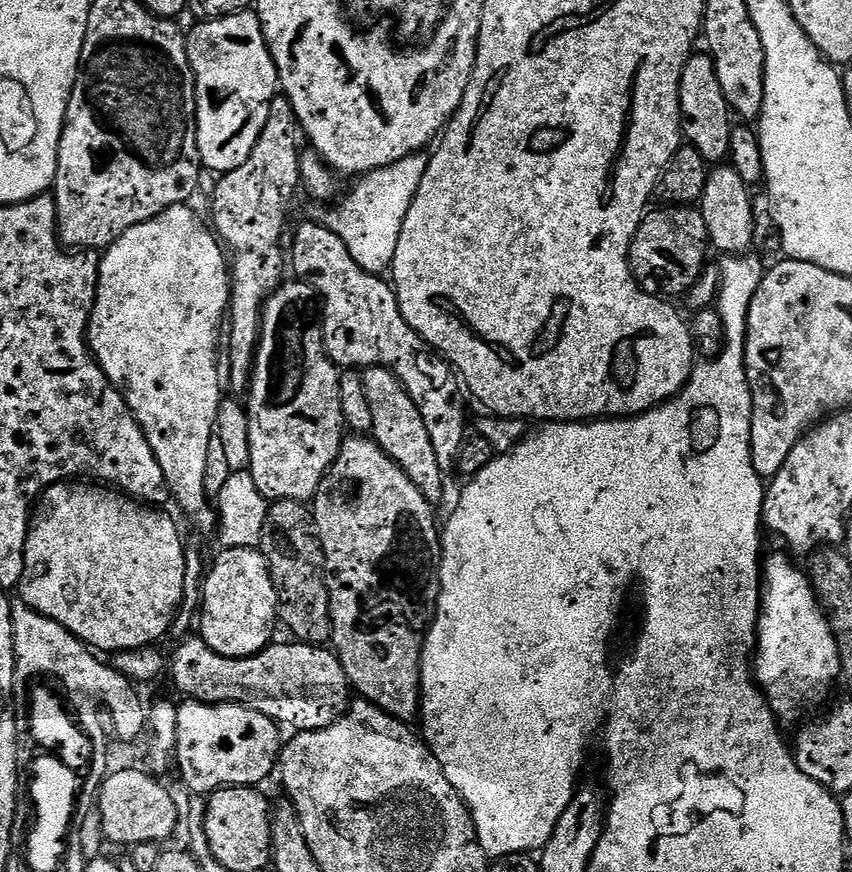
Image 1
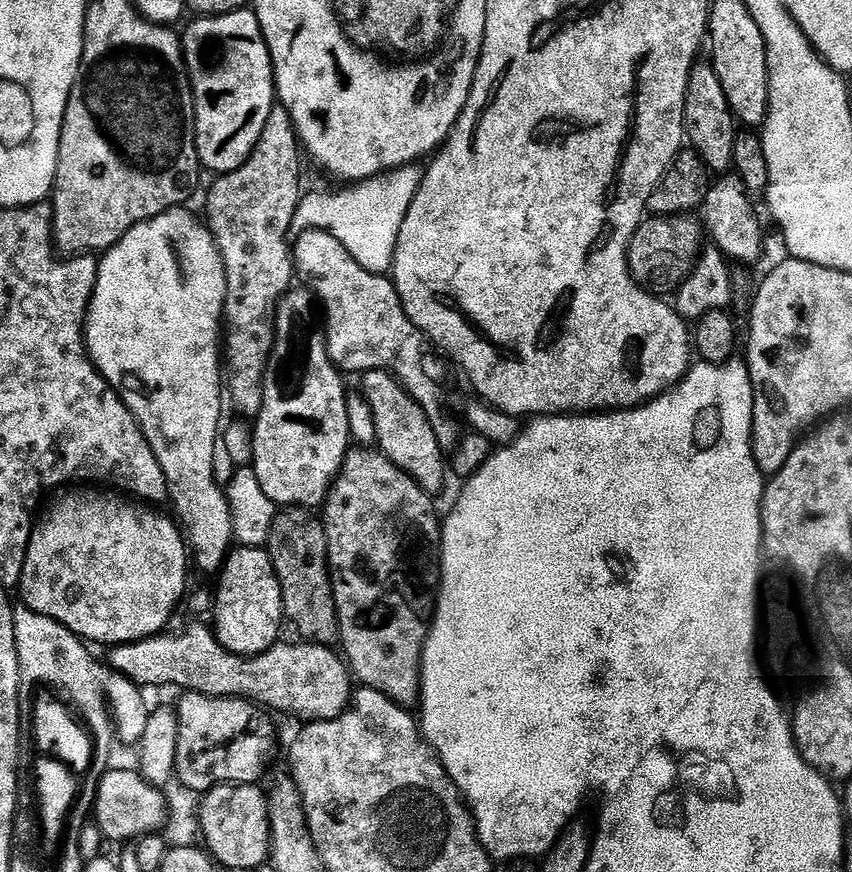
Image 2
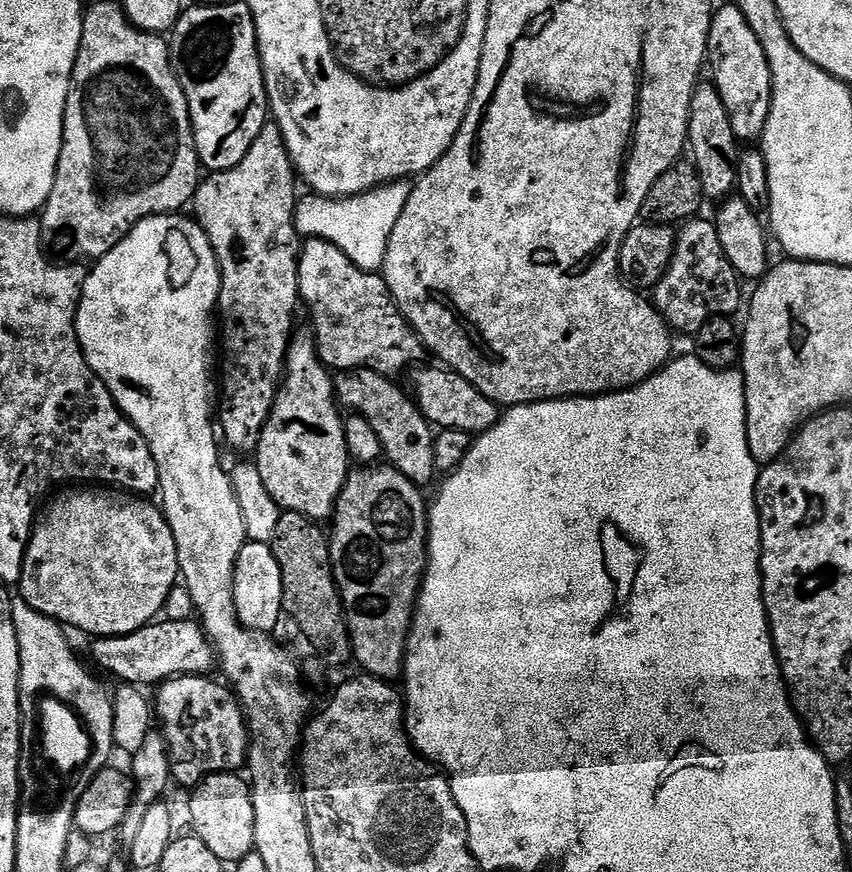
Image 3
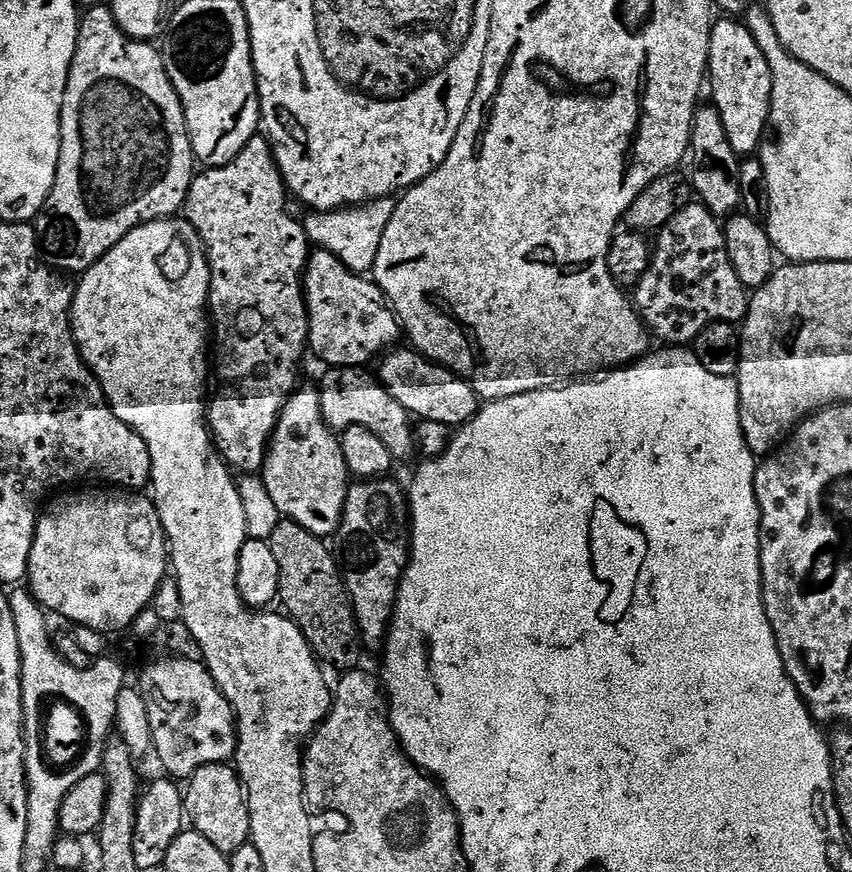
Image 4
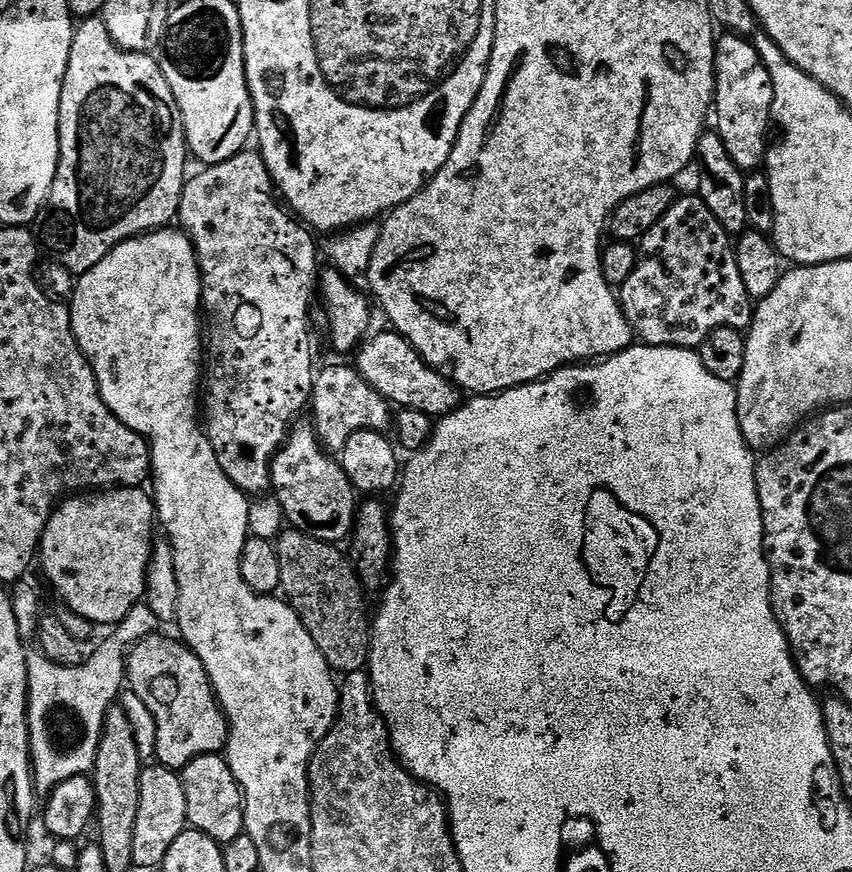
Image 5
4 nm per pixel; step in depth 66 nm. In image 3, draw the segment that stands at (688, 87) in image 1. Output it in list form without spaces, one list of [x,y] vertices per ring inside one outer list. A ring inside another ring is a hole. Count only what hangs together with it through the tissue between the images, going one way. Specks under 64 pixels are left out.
[[[711,82],[697,84],[694,98],[690,98],[686,148],[701,180],[704,195],[709,201],[720,202],[736,192],[738,141],[734,128],[730,126],[730,114],[726,114],[726,106],[722,106],[722,98],[718,94],[716,85]]]

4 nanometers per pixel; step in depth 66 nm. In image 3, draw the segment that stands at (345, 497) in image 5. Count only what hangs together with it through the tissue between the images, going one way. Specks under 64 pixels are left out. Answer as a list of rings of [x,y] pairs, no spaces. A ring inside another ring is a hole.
[[[311,323],[297,327],[288,343],[288,356],[284,359],[284,375],[280,377],[280,388],[276,391],[274,406],[266,418],[259,442],[256,443],[254,463],[262,476],[262,483],[270,498],[283,511],[297,512],[317,522],[328,522],[336,511],[336,499],[350,471],[350,457],[346,446],[344,420],[336,399],[334,376],[325,368],[316,353],[316,334]]]

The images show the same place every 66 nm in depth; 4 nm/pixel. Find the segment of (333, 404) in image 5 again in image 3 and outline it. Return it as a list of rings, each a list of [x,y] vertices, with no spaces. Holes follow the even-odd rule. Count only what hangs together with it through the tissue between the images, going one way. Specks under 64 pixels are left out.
[[[352,368],[349,372],[336,372],[334,376],[334,385],[336,388],[336,399],[349,413],[366,418],[370,426],[374,426],[374,434],[378,434],[378,442],[382,442],[382,450],[387,463],[417,486],[425,486],[432,480],[432,476],[437,475],[435,466],[435,446],[434,428],[428,423],[424,415],[420,413],[419,406],[412,399],[411,395],[403,387],[396,385],[395,379],[384,376],[380,372],[375,372],[369,368]]]

